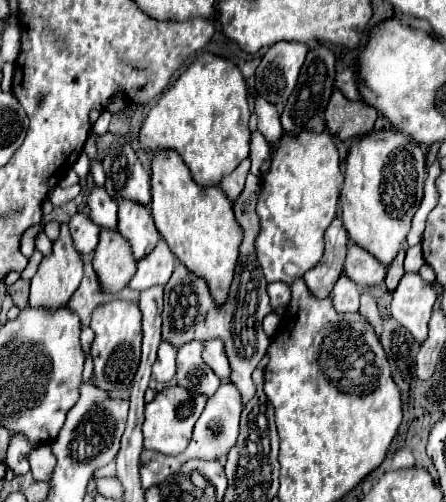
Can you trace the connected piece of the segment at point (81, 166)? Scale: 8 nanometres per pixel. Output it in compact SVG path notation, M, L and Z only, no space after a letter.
M83 152L79 156L79 160L73 164L73 170L75 174L81 178L81 180L89 180L89 156Z

